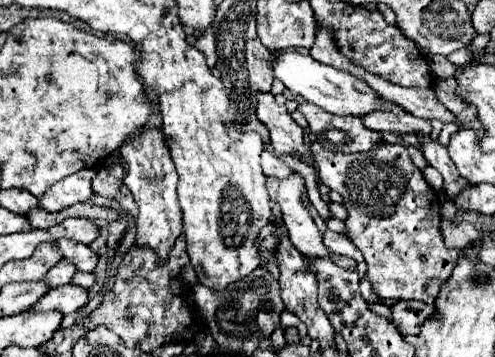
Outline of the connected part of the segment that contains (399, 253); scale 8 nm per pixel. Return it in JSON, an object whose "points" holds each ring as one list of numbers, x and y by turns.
{"points":[[313,142,311,158,313,158,313,166,319,172,319,180,343,196,347,218,343,220,345,232,341,232,341,236,351,240,361,250,367,262,367,276,371,280,373,290,381,298,419,300,425,304,433,304,441,286,451,276,451,270,459,258,459,250,445,248,439,232,441,204,437,192,425,182,421,170,411,162,405,146,381,142,367,152,343,154,343,152,327,150,323,144]]}

